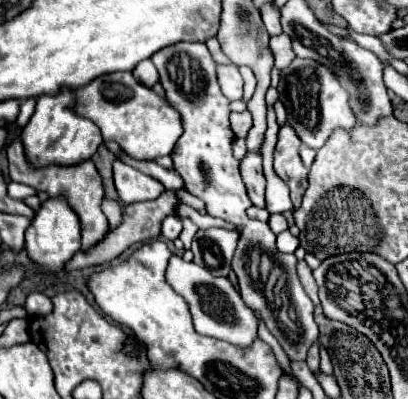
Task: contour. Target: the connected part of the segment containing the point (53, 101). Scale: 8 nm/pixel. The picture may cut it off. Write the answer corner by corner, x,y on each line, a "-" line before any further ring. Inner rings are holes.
63,88
59,94
39,96
35,114
31,116
29,124
21,130
21,138
25,144
27,158
33,166
79,164
91,158
103,142
99,128
89,118
83,118
75,112
75,96
73,96
73,90
69,88

